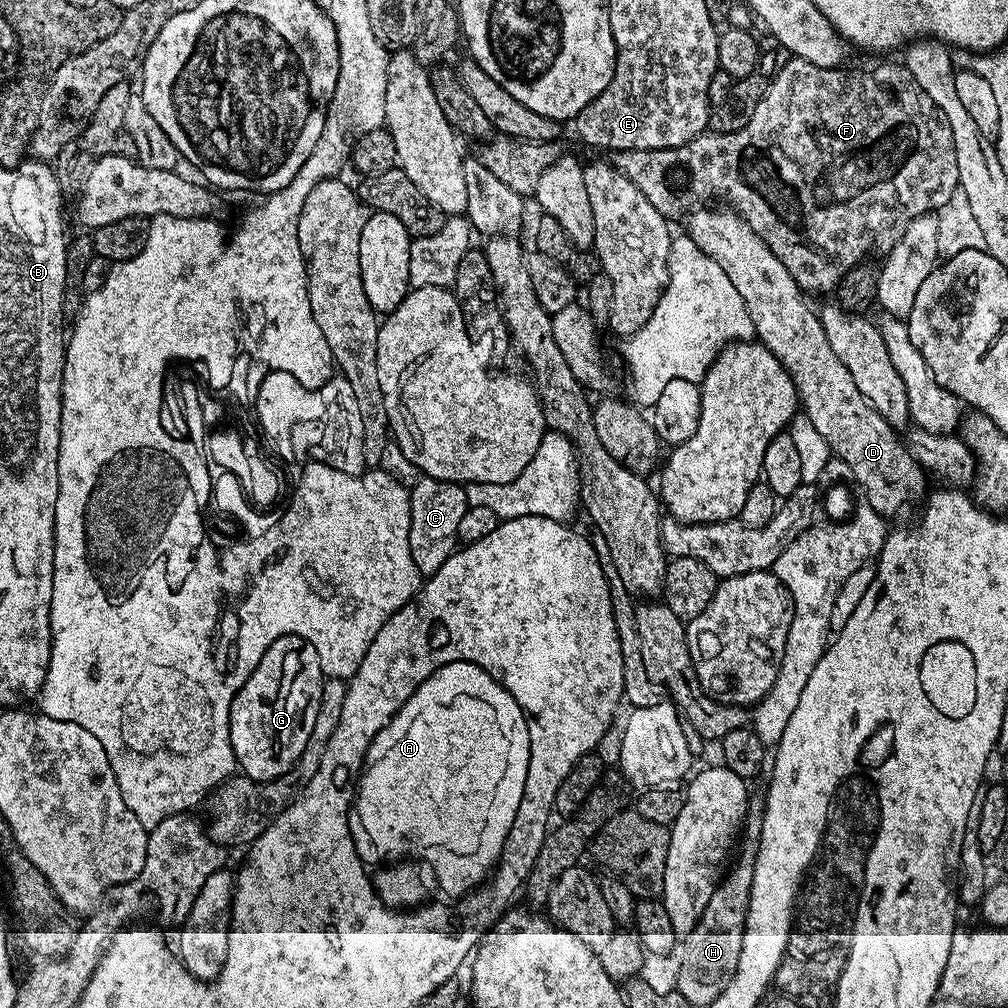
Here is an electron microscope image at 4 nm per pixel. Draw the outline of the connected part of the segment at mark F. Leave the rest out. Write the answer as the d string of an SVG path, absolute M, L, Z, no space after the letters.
M788 58L785 61L777 70L776 77L769 82L768 89L765 92L763 90L754 108L754 114L750 115L750 120L740 130L734 130L732 133L701 134L677 148L613 152L610 162L622 174L626 174L626 178L630 178L630 182L634 182L634 186L638 186L642 194L646 194L646 202L650 202L650 206L654 206L654 210L661 212L665 218L680 215L683 217L689 210L705 202L715 201L712 199L717 196L720 199L717 201L723 202L731 211L737 212L748 223L750 230L754 230L754 234L758 234L758 238L766 242L774 258L778 258L778 262L782 262L782 266L790 270L799 288L805 293L828 292L831 288L833 291L841 278L856 264L865 263L871 252L888 253L911 220L935 213L957 192L960 179L954 138L950 134L950 122L942 114L942 110L938 110L938 106L929 98L926 90L922 90L922 86L914 82L903 63L880 64L869 72L844 72L843 67L823 68L814 66L814 62L795 58Z

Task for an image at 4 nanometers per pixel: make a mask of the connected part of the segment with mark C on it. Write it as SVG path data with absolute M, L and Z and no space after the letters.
M421 475L410 488L410 554L421 577L433 576L458 547L456 535L462 514L470 507L465 485Z

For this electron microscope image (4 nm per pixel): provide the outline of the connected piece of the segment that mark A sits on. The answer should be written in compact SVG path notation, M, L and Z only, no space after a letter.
M464 660L450 662L450 664L452 668L442 666L434 670L432 676L426 678L426 682L422 682L422 686L414 690L414 694L410 694L410 698L400 707L398 714L394 714L391 722L372 740L372 745L368 747L368 754L364 757L354 793L354 819L350 823L350 834L356 852L365 865L391 866L411 860L425 860L436 875L437 886L446 895L452 896L448 898L464 898L489 879L490 873L496 867L496 861L500 859L500 851L504 849L506 834L510 834L510 826L514 826L514 814L518 814L518 806L522 802L527 768L524 764L516 764L516 760L512 760L516 752L508 748L508 724L504 724L504 708L488 708L488 692L480 696L480 692L476 692L476 688L472 688L472 684L464 680Z

